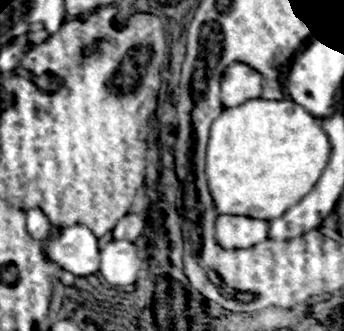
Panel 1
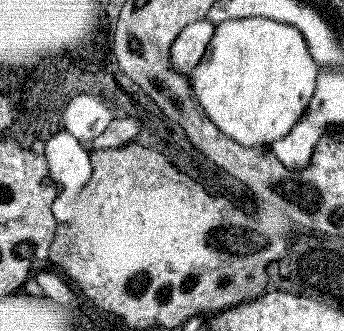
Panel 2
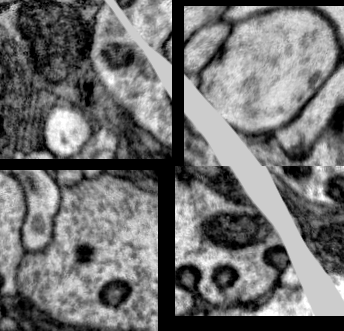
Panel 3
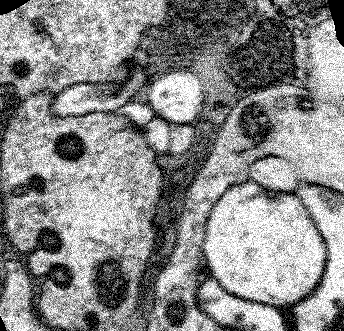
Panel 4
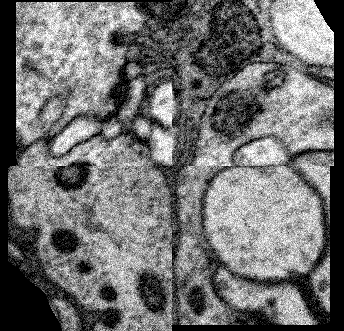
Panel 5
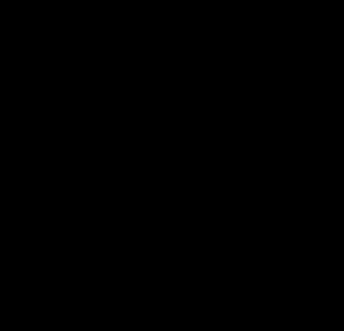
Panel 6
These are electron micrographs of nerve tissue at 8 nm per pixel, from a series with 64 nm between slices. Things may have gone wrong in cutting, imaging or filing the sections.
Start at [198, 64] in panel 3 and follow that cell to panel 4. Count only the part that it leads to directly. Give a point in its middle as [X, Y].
[277, 175]

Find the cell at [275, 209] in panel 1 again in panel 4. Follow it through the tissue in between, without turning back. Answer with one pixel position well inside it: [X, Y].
[262, 246]

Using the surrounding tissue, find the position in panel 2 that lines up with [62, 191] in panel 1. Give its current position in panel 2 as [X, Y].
[95, 206]

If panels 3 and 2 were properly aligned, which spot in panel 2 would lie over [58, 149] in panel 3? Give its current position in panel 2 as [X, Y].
[84, 134]

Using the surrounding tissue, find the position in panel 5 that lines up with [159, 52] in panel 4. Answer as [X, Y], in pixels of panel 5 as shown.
[144, 55]

